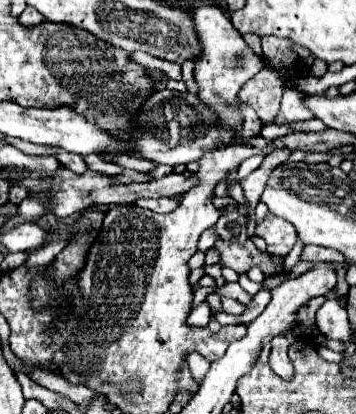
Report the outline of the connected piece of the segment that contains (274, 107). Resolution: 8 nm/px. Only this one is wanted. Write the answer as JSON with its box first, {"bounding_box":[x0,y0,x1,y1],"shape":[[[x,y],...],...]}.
{"bounding_box":[240,36,302,124],"shape":[[[262,36],[262,56],[266,60],[266,66],[254,76],[250,78],[242,90],[240,90],[240,100],[244,104],[248,104],[250,108],[256,110],[258,118],[262,120],[262,124],[272,124],[274,118],[280,112],[280,100],[284,96],[284,90],[288,88],[288,84],[292,82],[294,76],[302,74],[302,62],[298,58],[298,54],[292,50],[292,40],[290,38],[278,38],[278,36]]]}

